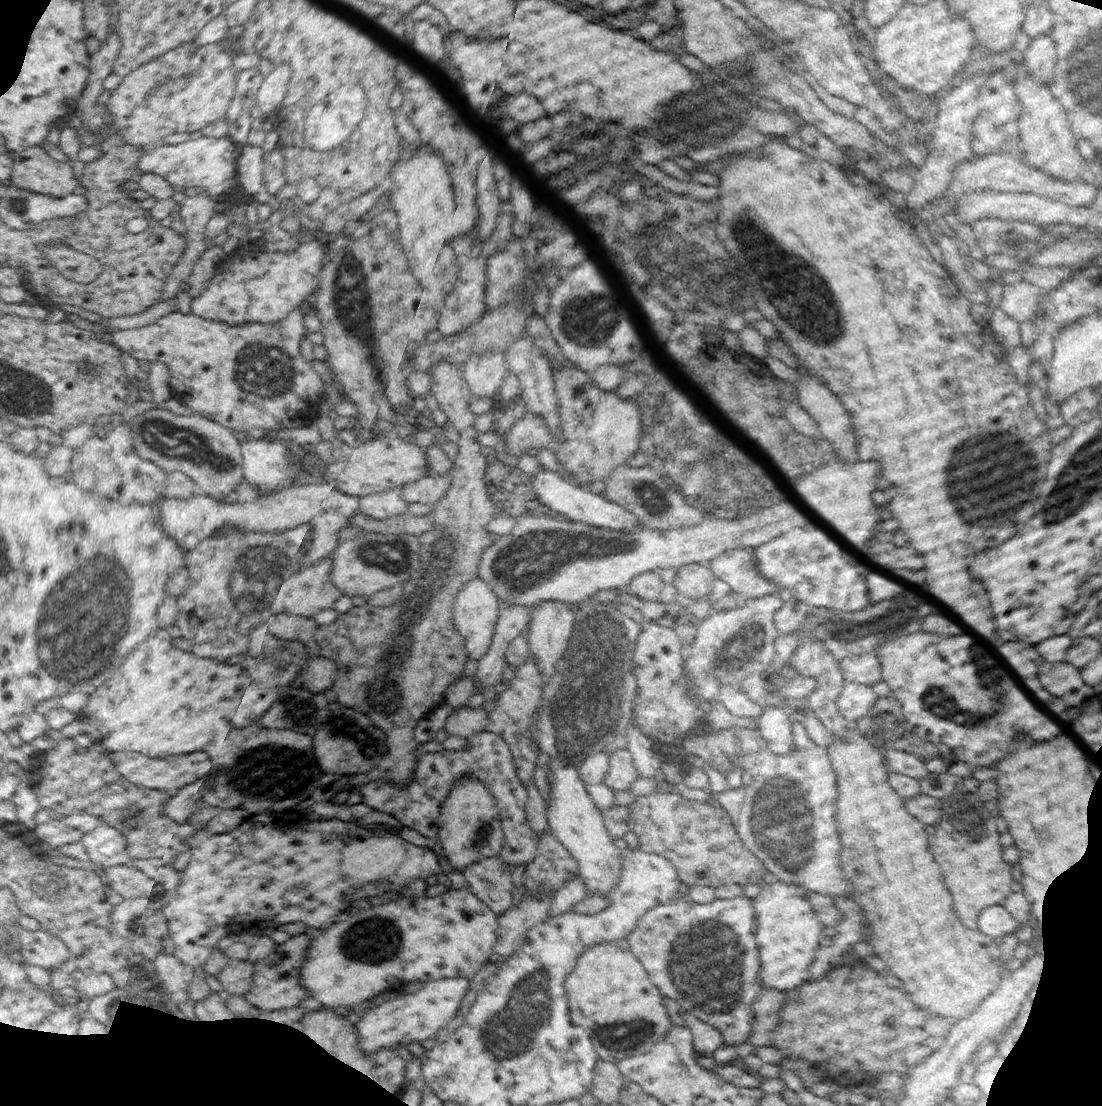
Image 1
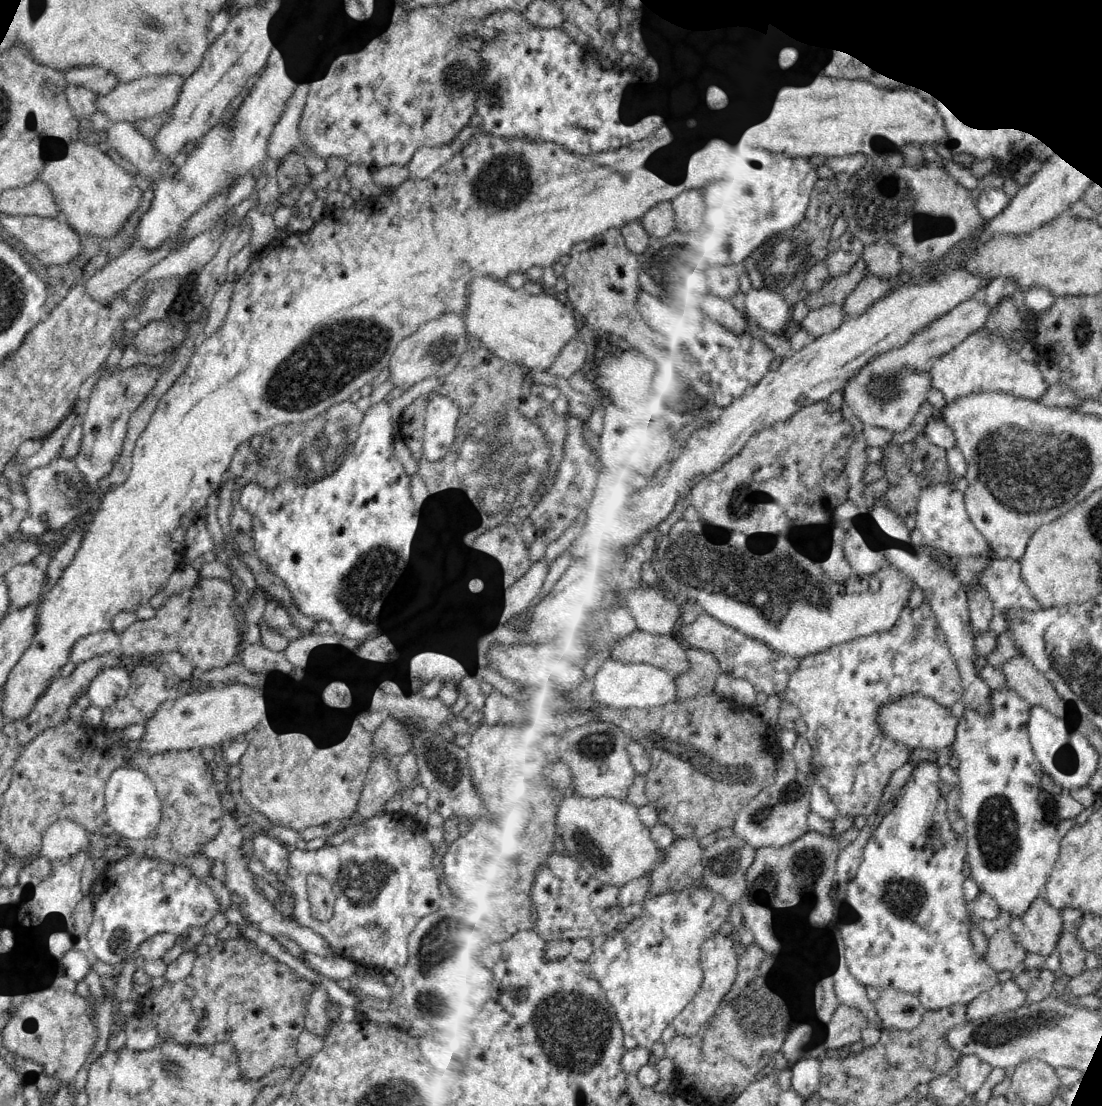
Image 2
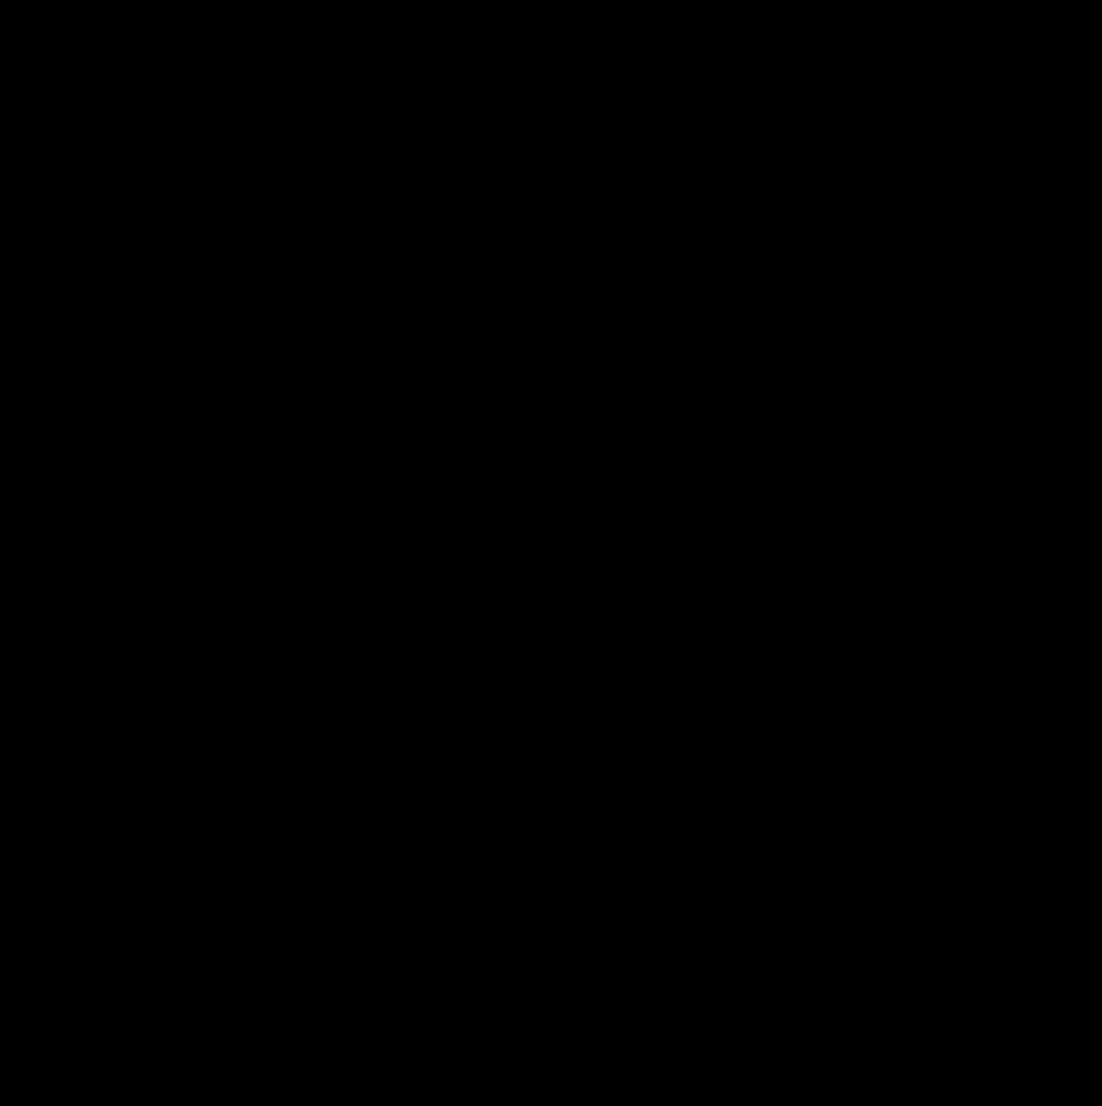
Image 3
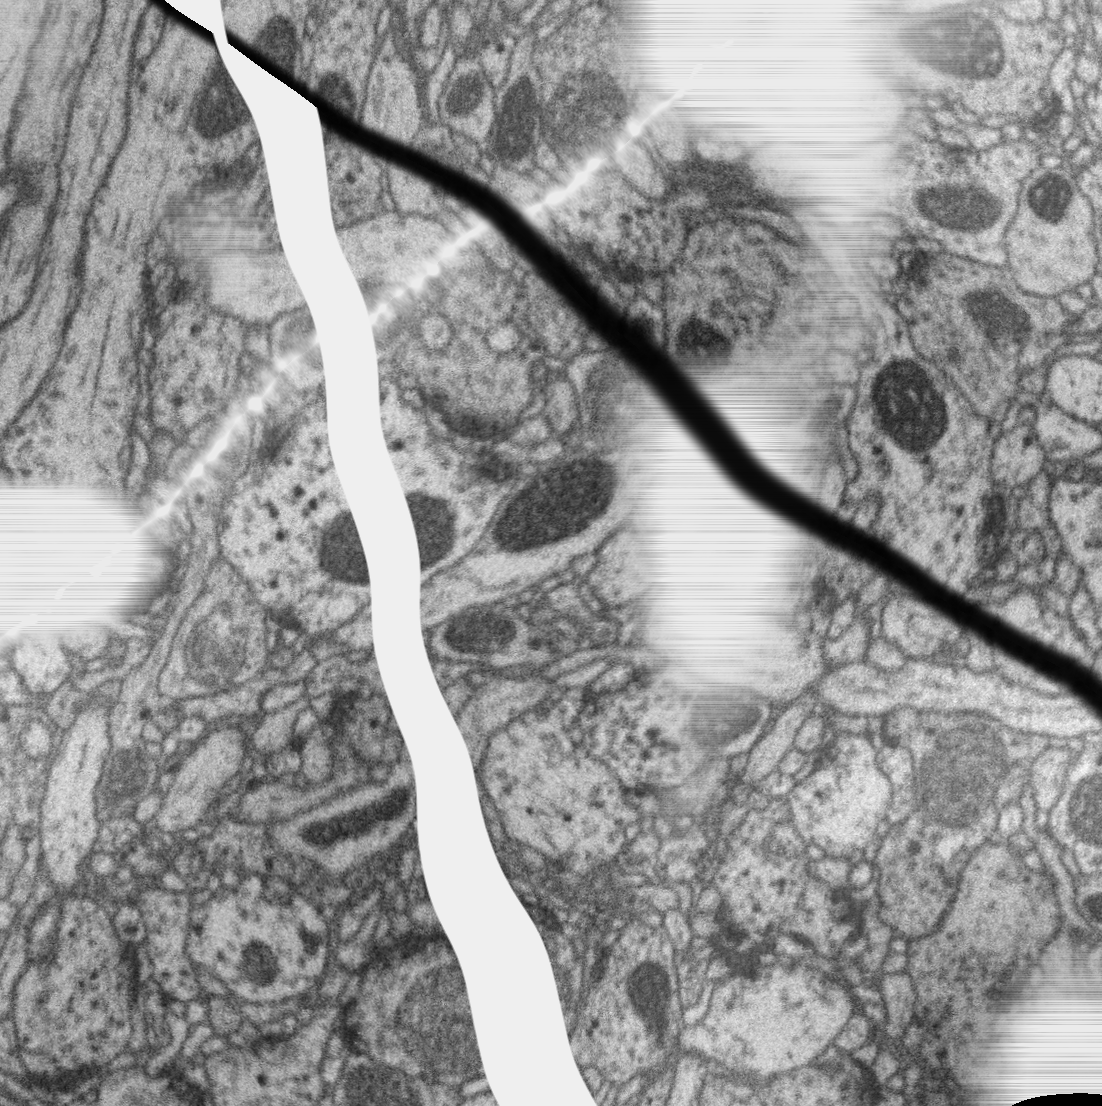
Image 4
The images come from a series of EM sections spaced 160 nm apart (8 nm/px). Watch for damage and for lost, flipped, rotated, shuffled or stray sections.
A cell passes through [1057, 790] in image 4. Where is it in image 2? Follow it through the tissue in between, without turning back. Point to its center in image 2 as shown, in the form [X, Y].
[848, 1024]

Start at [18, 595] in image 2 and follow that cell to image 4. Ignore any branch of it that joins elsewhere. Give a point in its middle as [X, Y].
[89, 640]

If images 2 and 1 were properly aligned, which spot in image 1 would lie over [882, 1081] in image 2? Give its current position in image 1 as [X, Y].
[60, 913]

